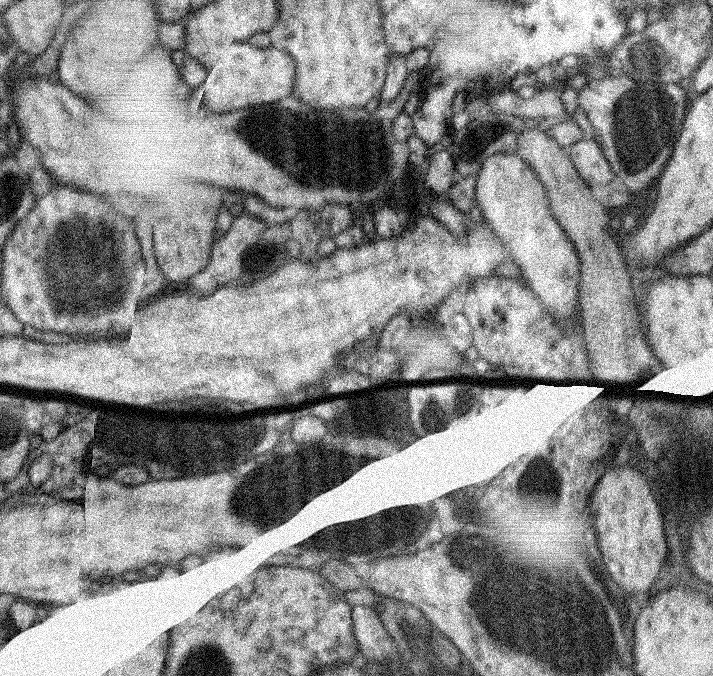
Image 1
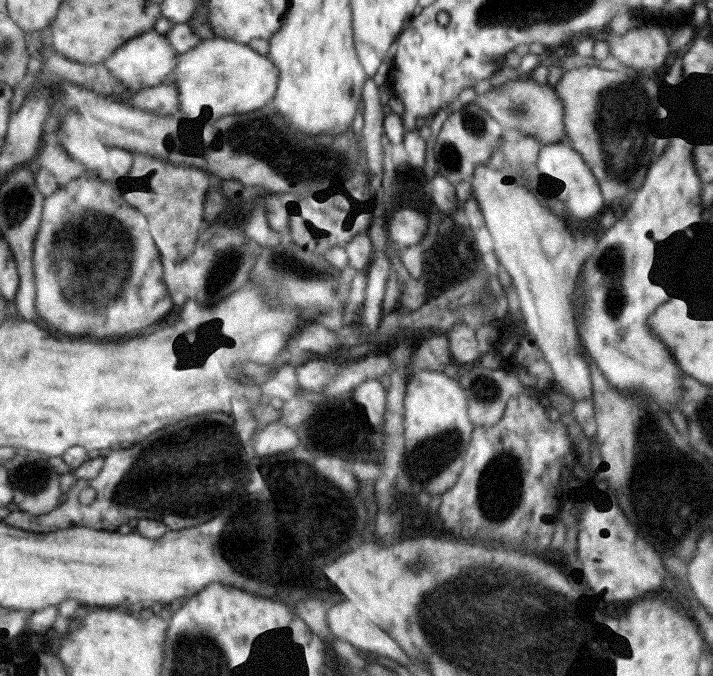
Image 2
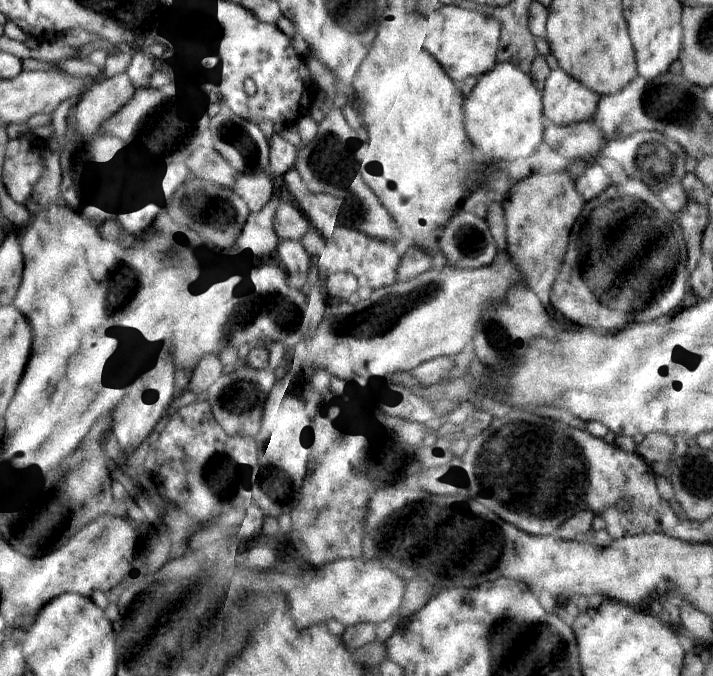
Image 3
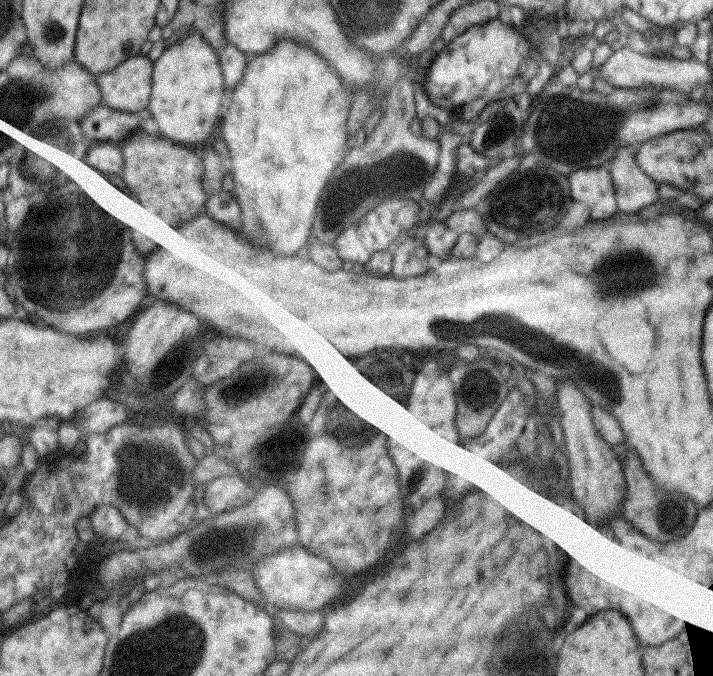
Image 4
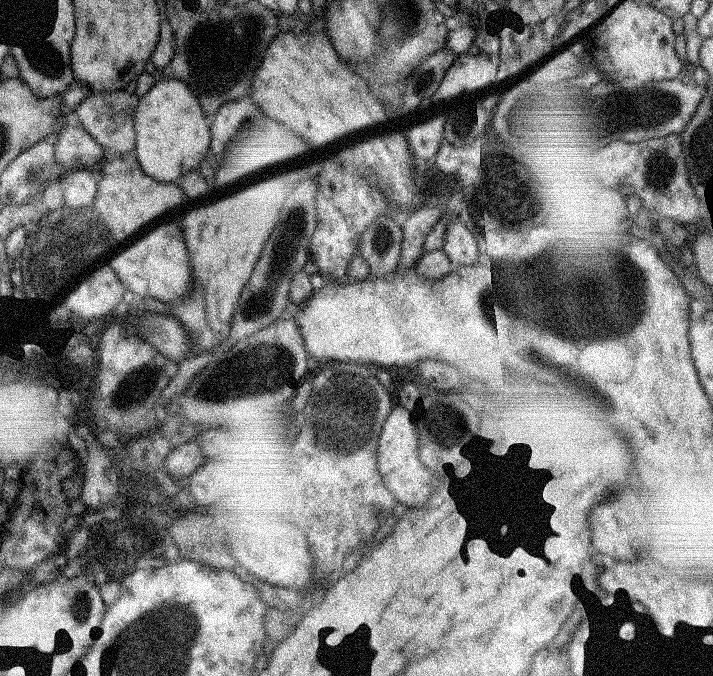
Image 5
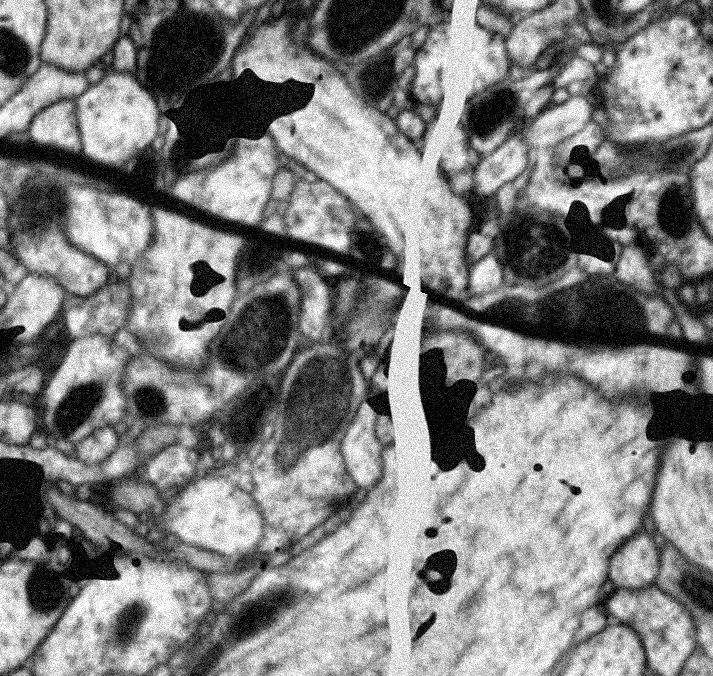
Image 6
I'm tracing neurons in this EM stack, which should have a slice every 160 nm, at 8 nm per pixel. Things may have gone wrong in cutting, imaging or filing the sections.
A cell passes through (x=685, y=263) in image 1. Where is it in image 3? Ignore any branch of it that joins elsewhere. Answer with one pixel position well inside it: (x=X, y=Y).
(x=4, y=271)

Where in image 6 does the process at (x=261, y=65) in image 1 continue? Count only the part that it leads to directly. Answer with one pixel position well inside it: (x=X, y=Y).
(x=120, y=122)

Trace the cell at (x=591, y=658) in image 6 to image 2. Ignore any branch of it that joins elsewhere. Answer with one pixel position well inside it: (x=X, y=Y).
(x=657, y=654)

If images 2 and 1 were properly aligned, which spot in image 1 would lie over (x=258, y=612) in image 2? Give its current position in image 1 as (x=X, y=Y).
(x=257, y=575)

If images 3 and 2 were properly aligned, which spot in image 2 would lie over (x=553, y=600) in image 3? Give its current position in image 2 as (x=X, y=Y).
(x=168, y=589)

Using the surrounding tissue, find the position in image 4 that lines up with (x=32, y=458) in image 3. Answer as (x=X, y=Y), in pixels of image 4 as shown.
(x=675, y=443)

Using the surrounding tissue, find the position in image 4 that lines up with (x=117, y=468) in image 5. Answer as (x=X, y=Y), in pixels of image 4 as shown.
(x=108, y=488)

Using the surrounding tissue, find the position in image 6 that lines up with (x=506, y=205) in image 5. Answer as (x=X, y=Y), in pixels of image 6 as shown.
(x=529, y=256)

